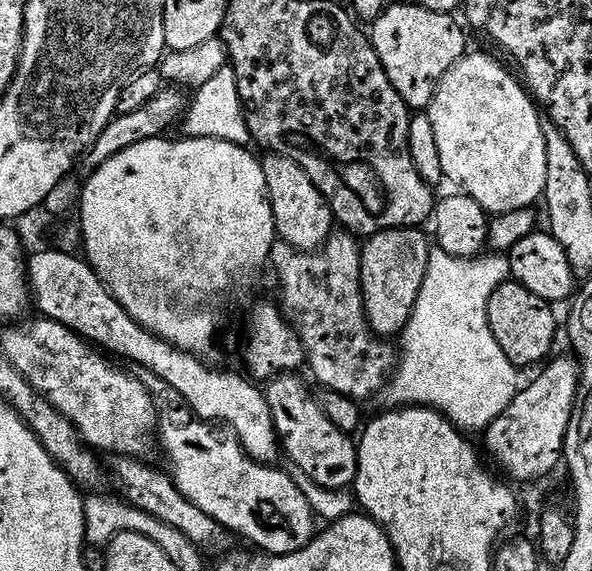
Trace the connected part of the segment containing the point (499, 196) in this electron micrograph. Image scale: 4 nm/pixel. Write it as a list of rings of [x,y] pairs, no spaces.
[[[470,52],[461,55],[440,77],[431,97],[436,108],[430,104],[426,108],[430,122],[436,120],[434,142],[438,142],[443,179],[457,184],[463,195],[474,198],[493,217],[532,208],[548,186],[545,121],[540,120],[541,109],[529,89],[494,57]]]

